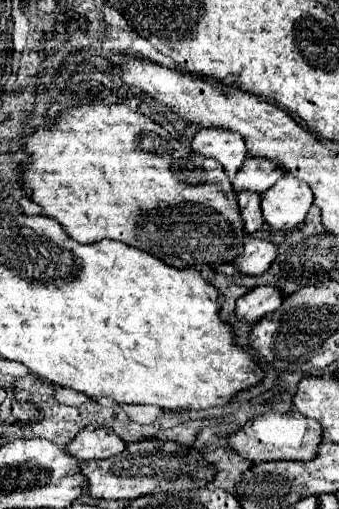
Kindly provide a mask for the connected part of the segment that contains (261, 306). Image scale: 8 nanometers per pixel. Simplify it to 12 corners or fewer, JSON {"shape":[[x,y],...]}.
{"shape":[[254,287],[236,301],[236,315],[254,325],[274,311],[282,291]]}

